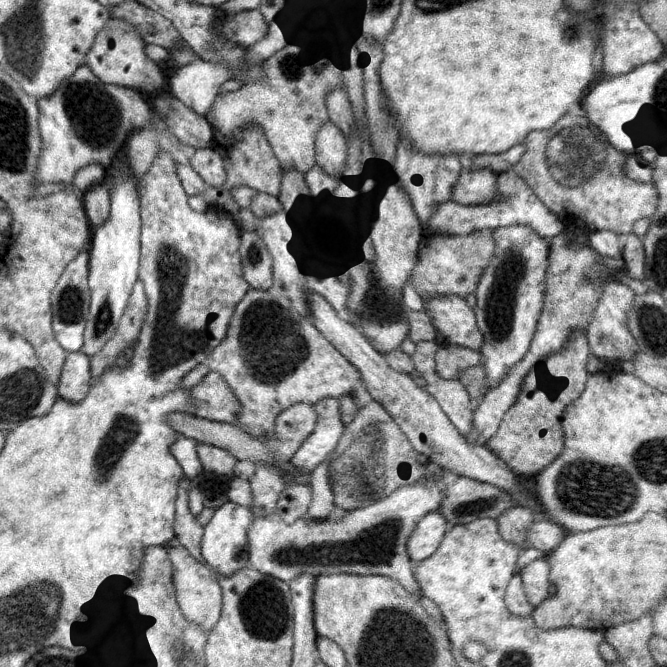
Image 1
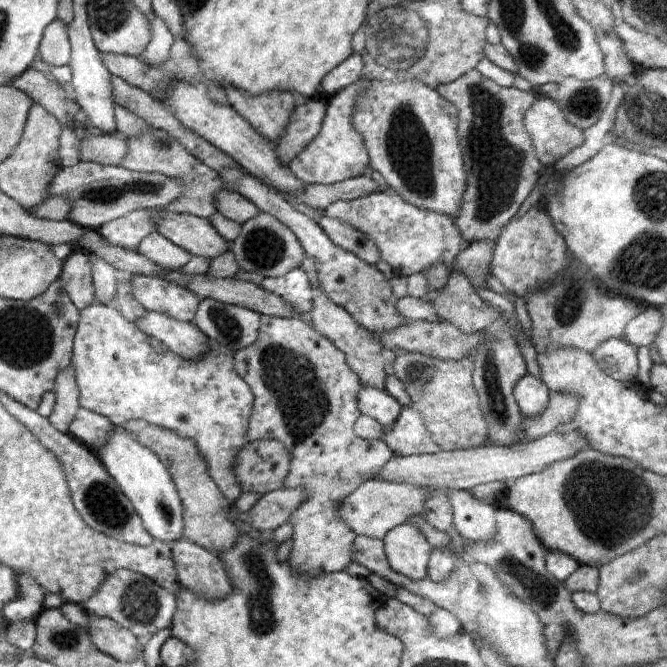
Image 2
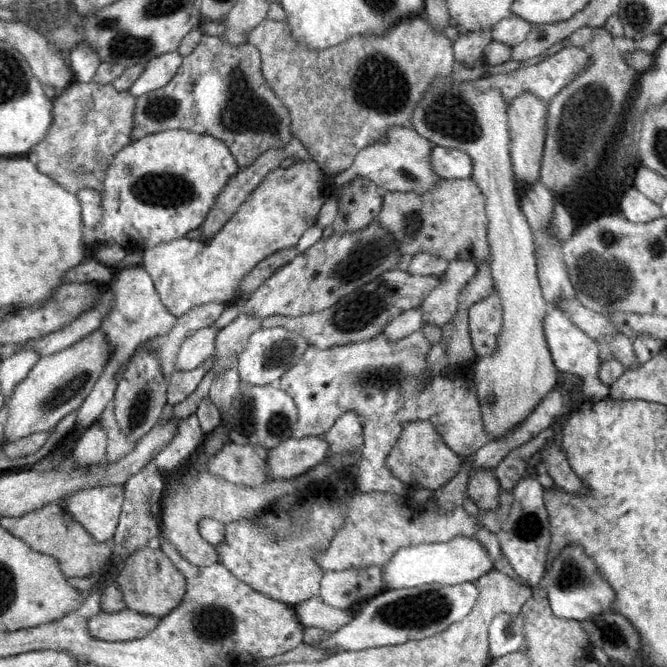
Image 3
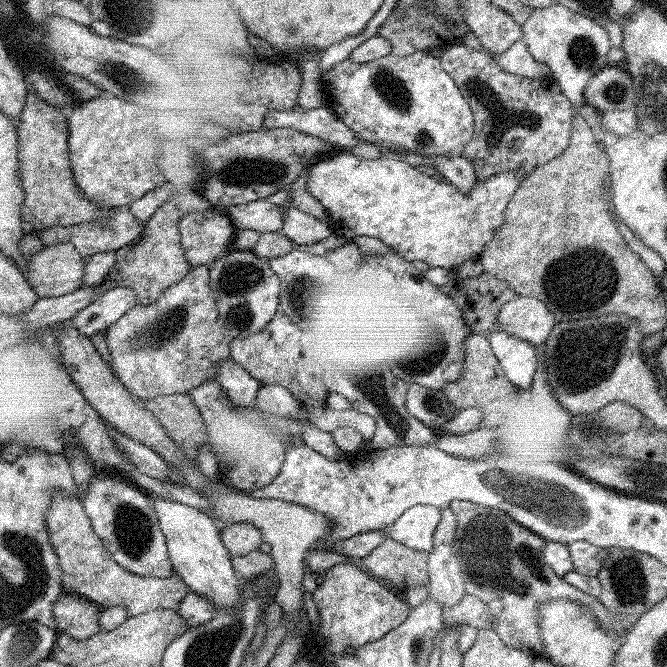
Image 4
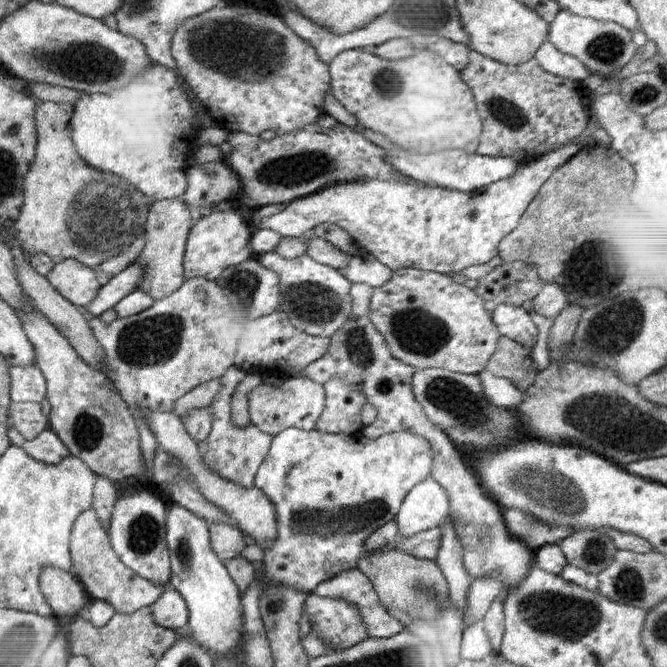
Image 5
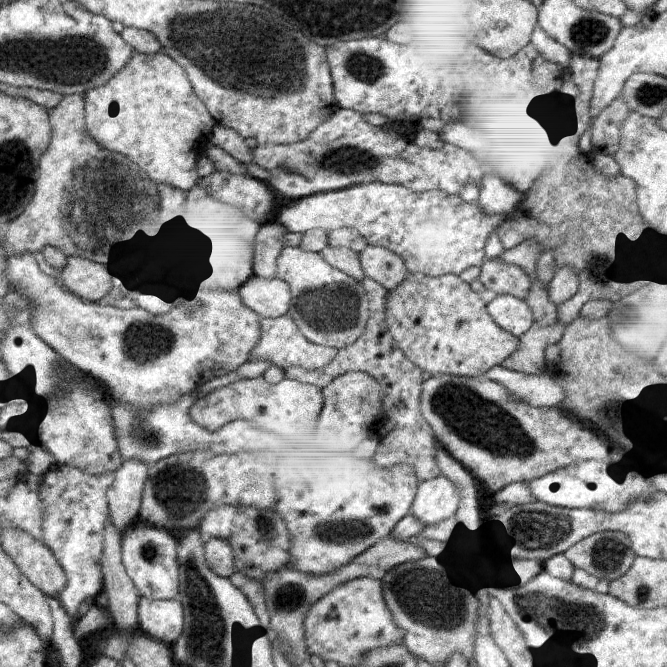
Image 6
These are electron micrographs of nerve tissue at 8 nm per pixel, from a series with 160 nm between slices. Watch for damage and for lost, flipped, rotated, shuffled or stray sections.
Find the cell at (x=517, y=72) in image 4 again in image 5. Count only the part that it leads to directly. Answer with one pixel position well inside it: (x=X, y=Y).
(x=561, y=65)

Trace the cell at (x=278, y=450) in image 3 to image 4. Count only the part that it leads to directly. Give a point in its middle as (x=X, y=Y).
(x=239, y=385)

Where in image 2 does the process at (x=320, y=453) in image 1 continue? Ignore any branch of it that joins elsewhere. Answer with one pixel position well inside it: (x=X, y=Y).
(x=373, y=403)

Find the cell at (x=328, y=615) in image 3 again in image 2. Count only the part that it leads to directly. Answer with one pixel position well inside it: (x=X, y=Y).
(x=67, y=401)

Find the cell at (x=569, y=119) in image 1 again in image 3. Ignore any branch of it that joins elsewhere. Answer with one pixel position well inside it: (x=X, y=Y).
(x=92, y=125)

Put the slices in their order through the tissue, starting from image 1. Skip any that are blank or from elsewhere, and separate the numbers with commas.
1, 2, 3, 4, 5, 6

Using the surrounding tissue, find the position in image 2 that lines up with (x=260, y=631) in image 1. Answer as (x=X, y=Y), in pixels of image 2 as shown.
(x=494, y=610)

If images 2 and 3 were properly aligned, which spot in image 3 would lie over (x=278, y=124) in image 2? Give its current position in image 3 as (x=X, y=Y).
(x=117, y=303)

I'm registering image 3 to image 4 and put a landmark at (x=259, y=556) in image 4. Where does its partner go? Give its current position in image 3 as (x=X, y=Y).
(x=514, y=500)

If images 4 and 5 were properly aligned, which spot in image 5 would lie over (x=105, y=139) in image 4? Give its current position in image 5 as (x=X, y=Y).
(x=102, y=145)

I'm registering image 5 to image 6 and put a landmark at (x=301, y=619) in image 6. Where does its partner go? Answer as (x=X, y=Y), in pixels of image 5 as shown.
(x=295, y=612)

